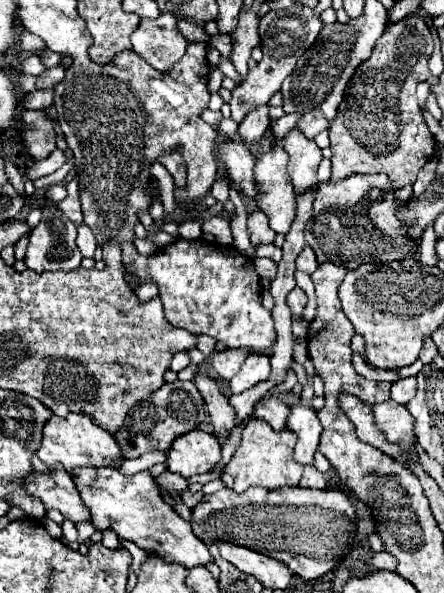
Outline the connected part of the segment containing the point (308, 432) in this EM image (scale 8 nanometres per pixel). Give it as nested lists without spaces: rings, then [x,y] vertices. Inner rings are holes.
[[[293,404],[289,420],[287,420],[287,428],[297,434],[295,460],[303,466],[313,464],[313,454],[317,450],[319,436],[323,430],[317,418],[317,412],[307,404]]]

